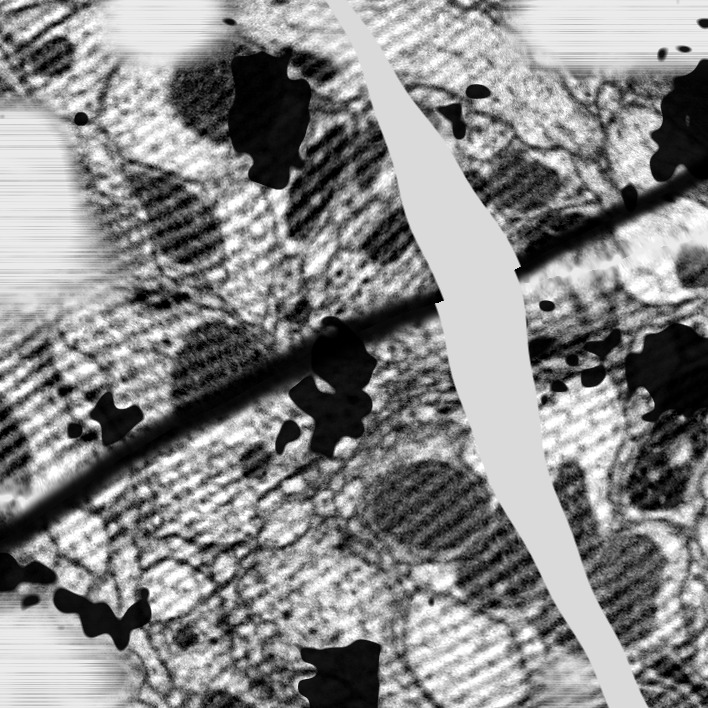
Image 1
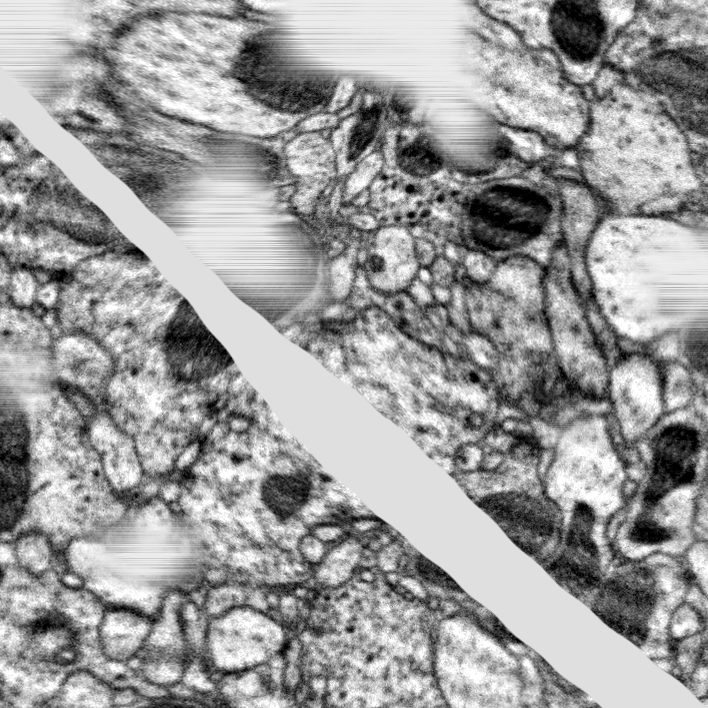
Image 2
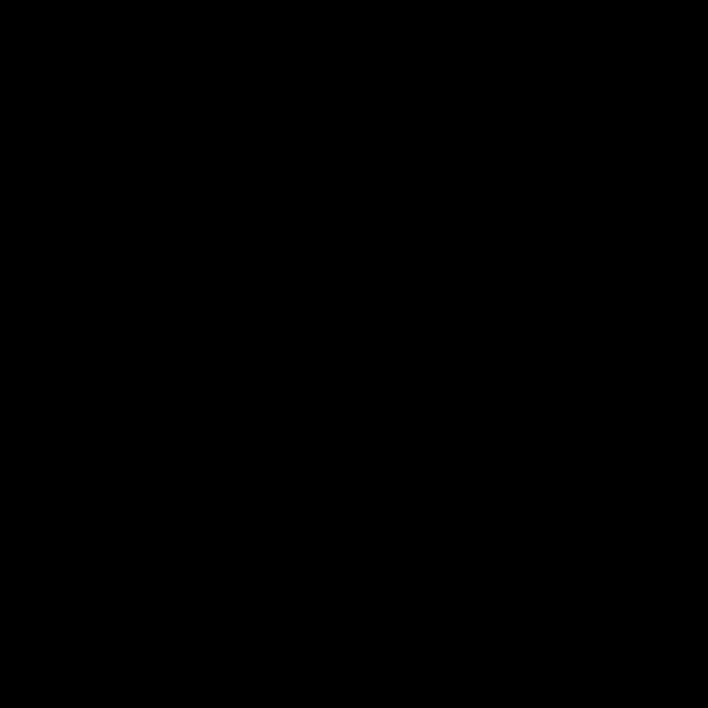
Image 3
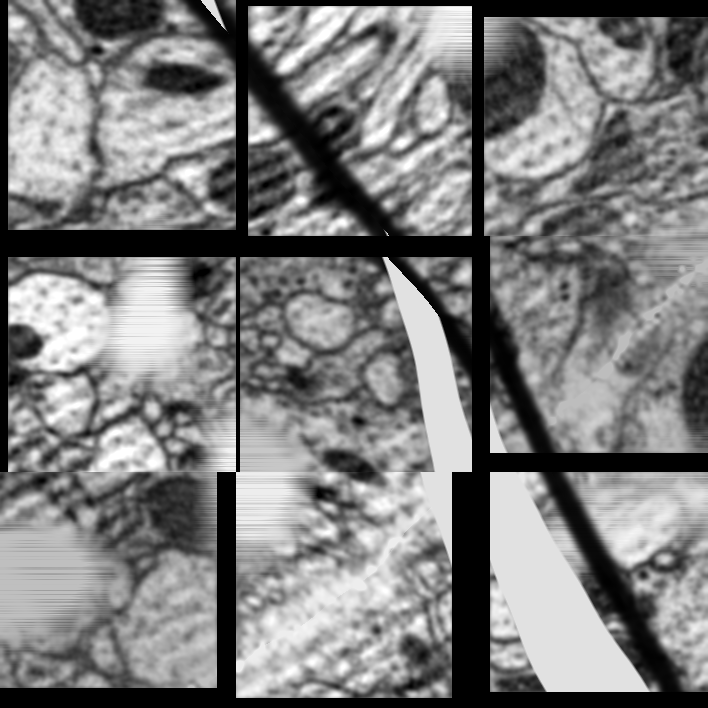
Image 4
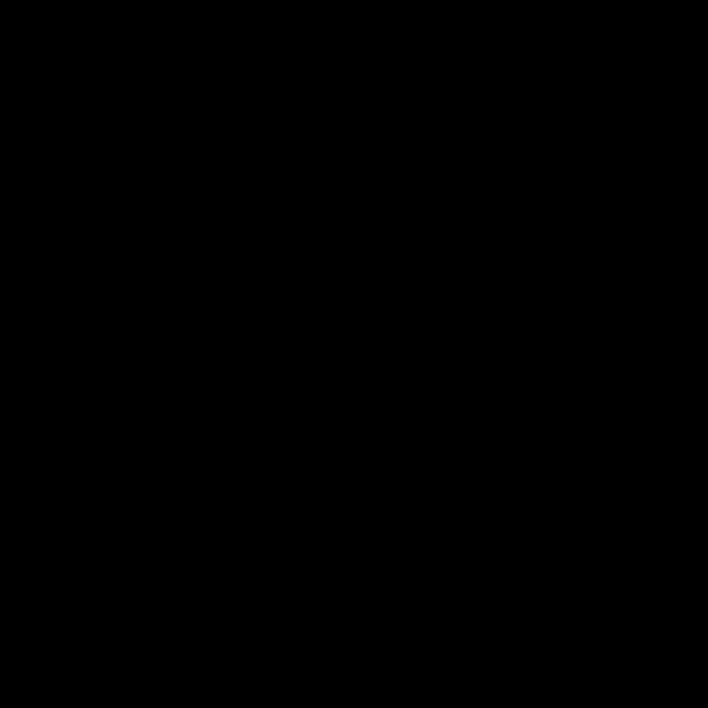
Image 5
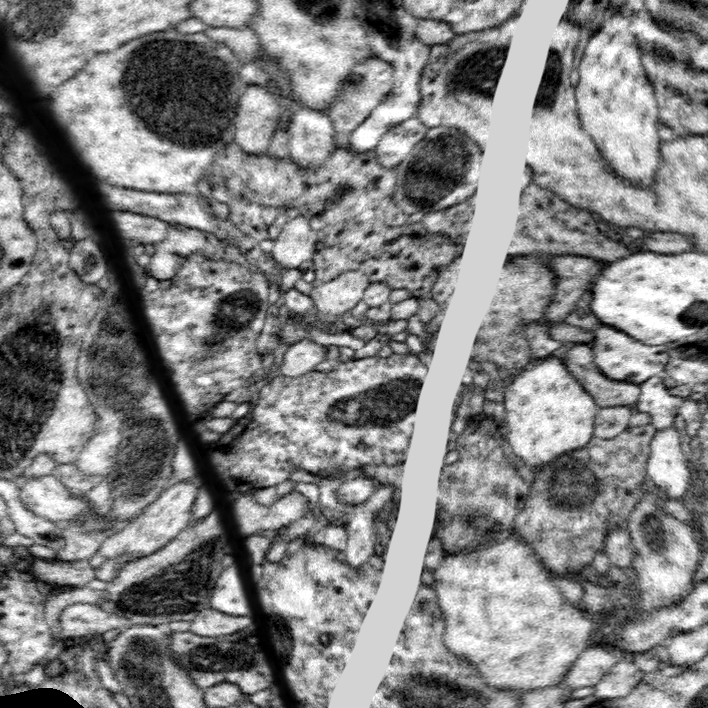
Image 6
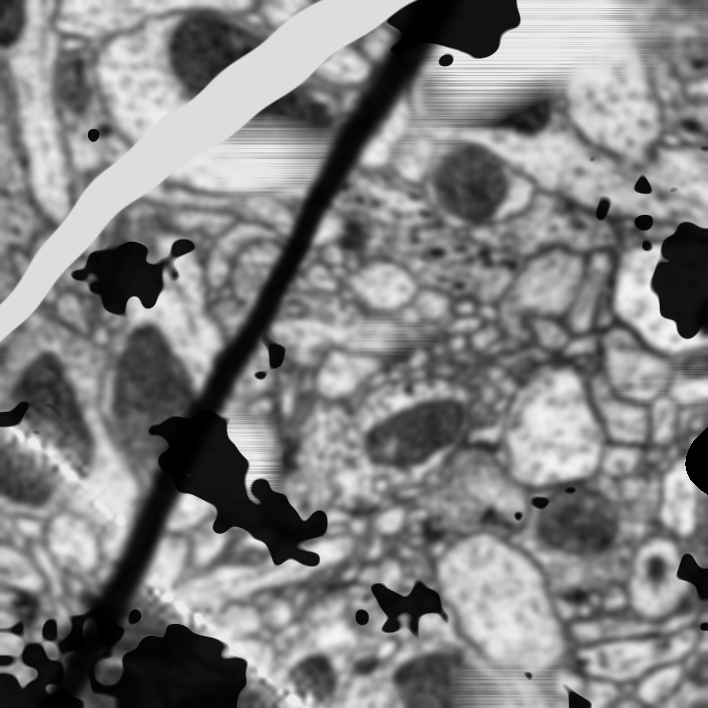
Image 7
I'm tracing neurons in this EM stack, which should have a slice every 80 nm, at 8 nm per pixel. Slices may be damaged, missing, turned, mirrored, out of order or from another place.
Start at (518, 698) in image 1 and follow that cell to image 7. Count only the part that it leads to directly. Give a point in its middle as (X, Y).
(492, 585)

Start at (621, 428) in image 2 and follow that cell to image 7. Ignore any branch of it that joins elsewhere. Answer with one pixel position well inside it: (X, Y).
(637, 377)

